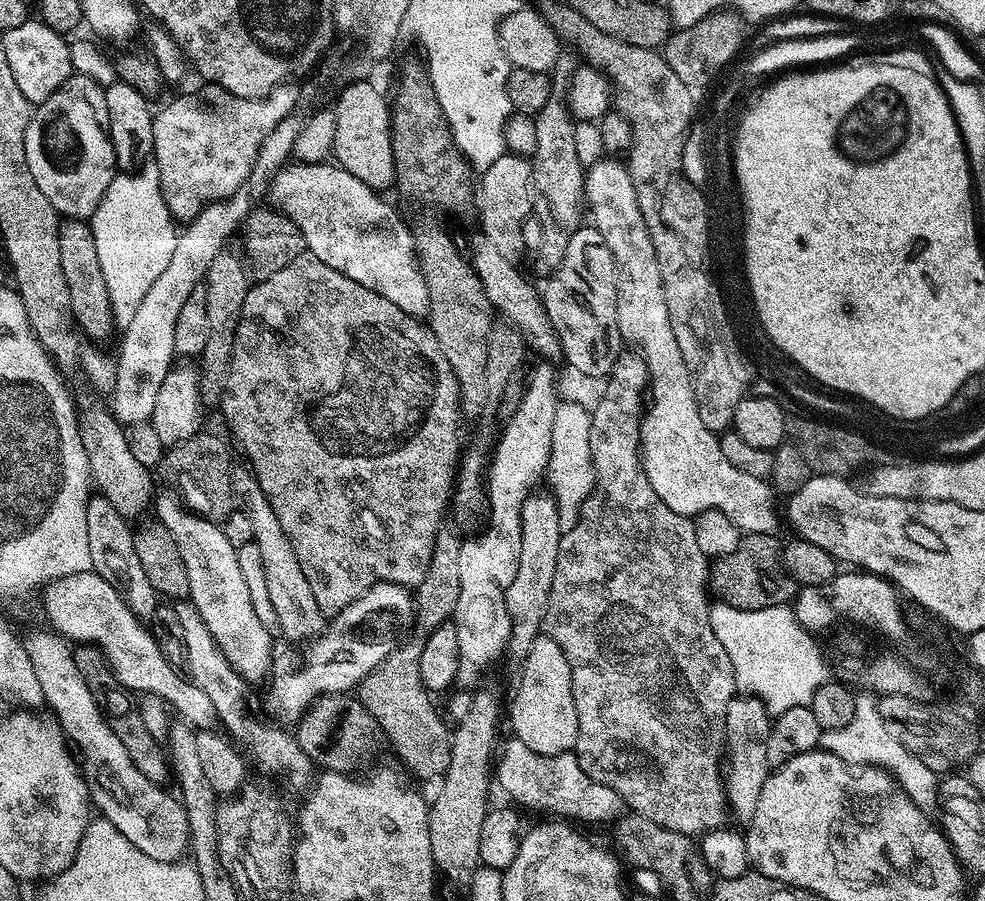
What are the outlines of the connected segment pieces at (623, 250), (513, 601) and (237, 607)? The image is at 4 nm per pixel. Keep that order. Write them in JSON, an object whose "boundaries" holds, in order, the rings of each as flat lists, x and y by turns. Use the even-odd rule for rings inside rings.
{"boundaries":[[[604,158,608,160,596,160,591,165,587,165,584,173,584,200,587,203,592,203,592,220,591,223,597,230,603,234,606,246,610,250,610,254,616,263,616,313,618,314,618,330,621,337,625,341,628,340,632,344,636,344,635,351,638,353,644,365,648,367,648,379,650,381,650,396,652,392,652,401,647,401,646,407,643,409,640,417,640,465,644,467,646,478,650,482,650,486,654,486,654,494,658,494,658,498,662,502,666,502,666,506,670,506,670,510,674,510,674,514,682,514,689,518,701,516,706,511,718,511,726,514,726,518,730,518,730,522,734,522,734,526,738,526,741,533,751,534,757,532,758,534,772,534,777,530,776,528,776,512,774,510,776,504,772,501,774,497,774,489,768,480,759,480,746,474,742,470,737,470,736,467,730,463,722,454,722,446,718,439,717,433,710,431,710,429,702,422,702,414,698,414,698,402,694,398,694,390,690,382,690,374,686,370,686,362,682,362,682,350,678,350,678,341,674,339,674,330,670,330,670,314,666,310,666,294,662,286,662,274,658,270,658,262,654,254,654,242,651,241,650,230,646,228,646,223,643,222,642,212,638,206,638,194,634,194,634,182,628,173,627,163,618,161,616,158]],[[532,491,524,500,520,517,522,518,522,543,518,569,514,581,504,592,507,613,511,618,511,638,509,653,522,658,529,652,530,646,541,633,546,606,549,605,551,583,554,582,555,567,558,562,558,544,564,533,558,519,556,497,549,491]],[[157,491,154,496,155,519,161,520,170,530,174,542,178,542,178,550,182,553,182,562,186,562,186,578,190,578,190,590,187,599,192,602,202,616,206,629,210,630,214,642,220,647,222,654,233,667,248,682,265,679,266,669,270,664,272,652,273,633,262,622,258,622,258,614,254,614,254,602,250,602,250,590,246,587,246,581,242,578,242,570,238,570,237,549,226,542,226,534,223,527,217,521,207,520,187,507,175,491]]]}

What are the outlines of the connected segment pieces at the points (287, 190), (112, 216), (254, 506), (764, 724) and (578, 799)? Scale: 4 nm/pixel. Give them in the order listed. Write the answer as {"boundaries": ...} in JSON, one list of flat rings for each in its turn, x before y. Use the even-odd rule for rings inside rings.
{"boundaries":[[[291,162,279,173,275,173,271,184,271,195,276,195,275,207,289,216,302,230,307,251,313,252,326,266,334,266,346,278,354,278,362,286,390,298,398,310,417,318,428,315,428,287,418,259,418,240,412,237,408,224,383,200,377,189,366,186,354,174,335,162,303,164]],[[148,162,135,170,124,170,113,176,102,202,98,202,90,218,90,223,98,246,98,262,106,278,106,290,110,290,112,315,117,321,127,322,134,317,134,312,147,290,157,281,162,270,169,265,178,235,172,211,166,206,160,189,160,175,156,163]],[[237,471,234,475,234,486,243,511,250,514,250,522,254,525,254,543,258,546,258,552,264,562,266,588,270,590,270,602,274,605,278,632,288,640,315,641,325,631,326,614,318,606,314,590,310,590,310,582,306,582,306,574,302,574,298,554,294,554,290,538,286,538,285,532,282,531,278,514,274,514,266,494,258,486,251,471]],[[737,694,726,714,726,795,733,809,751,810,758,806,758,794,770,774,766,743,770,738,773,717,758,696]],[[508,738,505,744,503,741,498,752,498,759,494,764,494,780,497,785,501,784,518,803,525,804,528,808,537,808,540,812,553,812,556,815,553,817,567,818,572,822,575,822,574,820,585,820,588,824,600,824,603,820,612,822,626,808,624,800,617,792,610,790,608,786,602,786,602,782,594,782,594,778,590,778,590,774,586,774,586,770,580,768,575,755,543,756,534,754,534,750,530,750,530,746,526,746,526,742,515,738]]]}

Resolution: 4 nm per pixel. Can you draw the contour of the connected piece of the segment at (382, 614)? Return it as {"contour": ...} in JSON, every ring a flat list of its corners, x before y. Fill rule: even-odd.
{"contour":[[375,584,366,595,333,617,334,622,329,623,326,633,309,647,308,660,299,674,292,674,273,659,270,664,272,684,264,694,264,706,274,716,273,721,284,728,293,727,317,697,353,691,393,651,404,631,411,627,414,615,413,599,400,585]]}

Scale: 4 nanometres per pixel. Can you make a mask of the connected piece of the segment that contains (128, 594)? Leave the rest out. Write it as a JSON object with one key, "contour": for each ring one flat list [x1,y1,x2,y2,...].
{"contour":[[99,494,89,495,86,502,86,542,90,542,91,571,96,572,110,586,119,590,132,613,141,618,151,618,158,603,156,588,146,578,138,550,134,550,134,528,118,510,114,510,110,498]]}

